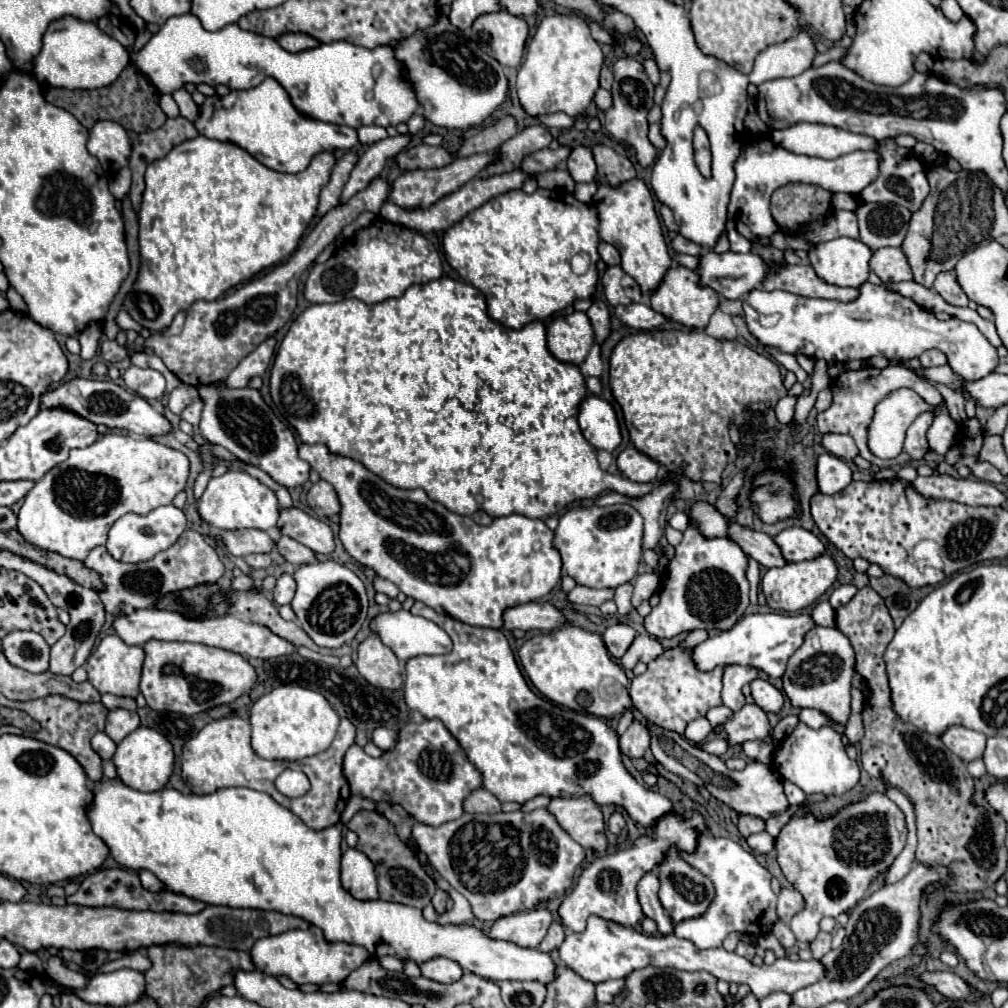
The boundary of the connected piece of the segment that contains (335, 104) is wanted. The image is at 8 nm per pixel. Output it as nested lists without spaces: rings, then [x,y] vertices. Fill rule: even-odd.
[[[193,14],[169,18],[141,50],[131,52],[131,62],[161,94],[171,94],[185,84],[201,82],[209,86],[225,84],[231,90],[249,90],[261,84],[263,78],[275,78],[287,90],[293,106],[301,114],[351,128],[365,124],[383,128],[397,126],[407,122],[419,106],[407,72],[395,58],[391,46],[369,50],[349,42],[331,42],[291,54],[283,50],[277,40],[245,32],[237,24],[207,32]],[[377,62],[383,66],[383,74],[373,78],[371,68]]]

